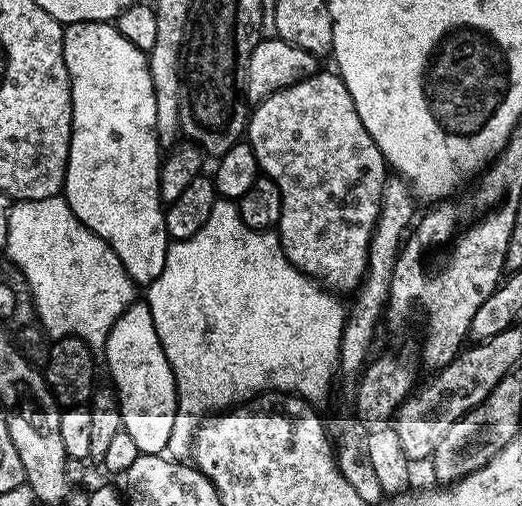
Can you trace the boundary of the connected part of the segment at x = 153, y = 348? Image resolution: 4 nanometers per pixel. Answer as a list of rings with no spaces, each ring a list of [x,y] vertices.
[[[148,314],[119,317],[107,336],[104,358],[114,379],[112,387],[118,393],[123,431],[135,439],[139,453],[165,453],[178,417],[178,391],[172,366],[164,354],[164,346],[160,346],[160,334],[156,334],[156,322]]]

